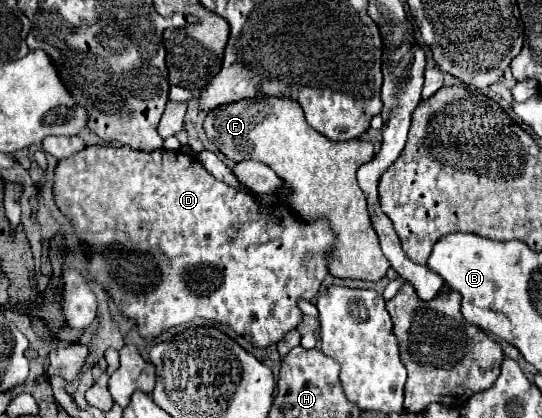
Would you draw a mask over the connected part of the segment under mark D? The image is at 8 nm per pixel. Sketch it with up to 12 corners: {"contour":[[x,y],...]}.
{"contour":[[86,146],[52,194],[142,338],[254,346],[328,274],[300,224],[182,152]]}

